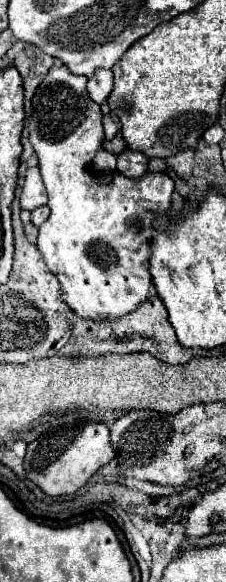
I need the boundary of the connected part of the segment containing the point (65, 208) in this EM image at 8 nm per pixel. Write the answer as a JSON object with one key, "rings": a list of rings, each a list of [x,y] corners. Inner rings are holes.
{"rings":[[[53,66],[37,94],[33,98],[33,116],[29,120],[29,142],[35,148],[39,158],[39,170],[43,176],[43,184],[49,196],[51,214],[45,224],[39,228],[37,248],[49,266],[49,270],[57,276],[63,288],[65,304],[81,318],[87,320],[115,320],[123,314],[133,312],[141,302],[147,300],[151,288],[149,274],[149,258],[151,258],[151,228],[139,228],[139,224],[147,218],[147,214],[161,214],[171,206],[171,194],[175,190],[173,180],[167,174],[147,172],[139,180],[131,178],[115,178],[109,186],[99,186],[89,172],[89,162],[103,142],[103,126],[101,126],[101,110],[91,98],[87,98],[87,78],[75,76],[67,70],[67,66]]]}

